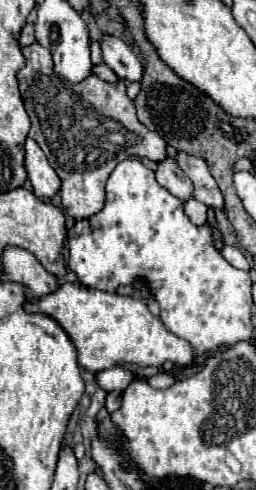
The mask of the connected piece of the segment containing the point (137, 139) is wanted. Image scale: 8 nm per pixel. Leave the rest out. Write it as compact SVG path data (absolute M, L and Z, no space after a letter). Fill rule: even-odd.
M37 42L31 46L25 46L23 56L25 56L27 64L23 70L19 70L17 78L19 78L21 96L23 96L25 106L27 106L27 114L31 118L29 136L41 146L41 150L47 154L47 160L51 162L51 166L59 174L59 178L63 182L61 190L59 190L61 204L69 216L79 220L79 218L87 218L91 214L97 214L103 208L105 182L107 182L111 170L123 158L139 156L139 158L149 158L153 162L161 162L163 158L167 158L167 152L165 152L167 144L163 142L163 138L159 138L159 134L147 130L137 120L135 102L127 96L123 80L105 82L105 80L99 80L97 76L91 74L83 82L73 84L53 70L51 52L43 46L39 46Z

